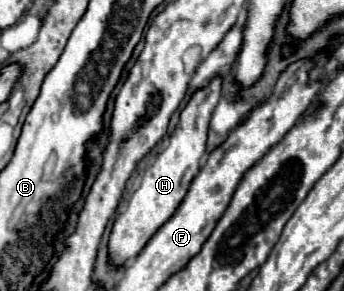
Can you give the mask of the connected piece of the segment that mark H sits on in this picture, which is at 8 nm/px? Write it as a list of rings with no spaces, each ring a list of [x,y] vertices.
[[[216,77],[206,89],[200,89],[192,95],[190,103],[180,113],[180,123],[176,127],[176,133],[170,137],[170,145],[162,149],[154,165],[144,171],[140,187],[132,193],[126,211],[116,217],[108,239],[108,261],[114,267],[122,267],[128,259],[138,257],[138,253],[146,247],[152,235],[174,215],[174,211],[180,207],[182,199],[186,197],[188,187],[194,181],[194,175],[198,175],[202,167],[202,159],[206,153],[208,121],[210,121],[210,113],[214,111],[220,99],[220,85],[222,79]]]

